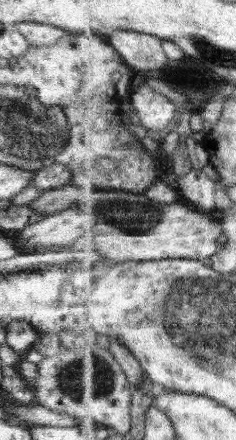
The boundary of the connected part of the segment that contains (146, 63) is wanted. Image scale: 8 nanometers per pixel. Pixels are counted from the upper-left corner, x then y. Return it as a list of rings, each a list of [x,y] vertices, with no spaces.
[[[117,29],[108,37],[114,46],[126,57],[128,65],[135,69],[167,69],[173,59],[167,54],[164,39],[151,33]]]

